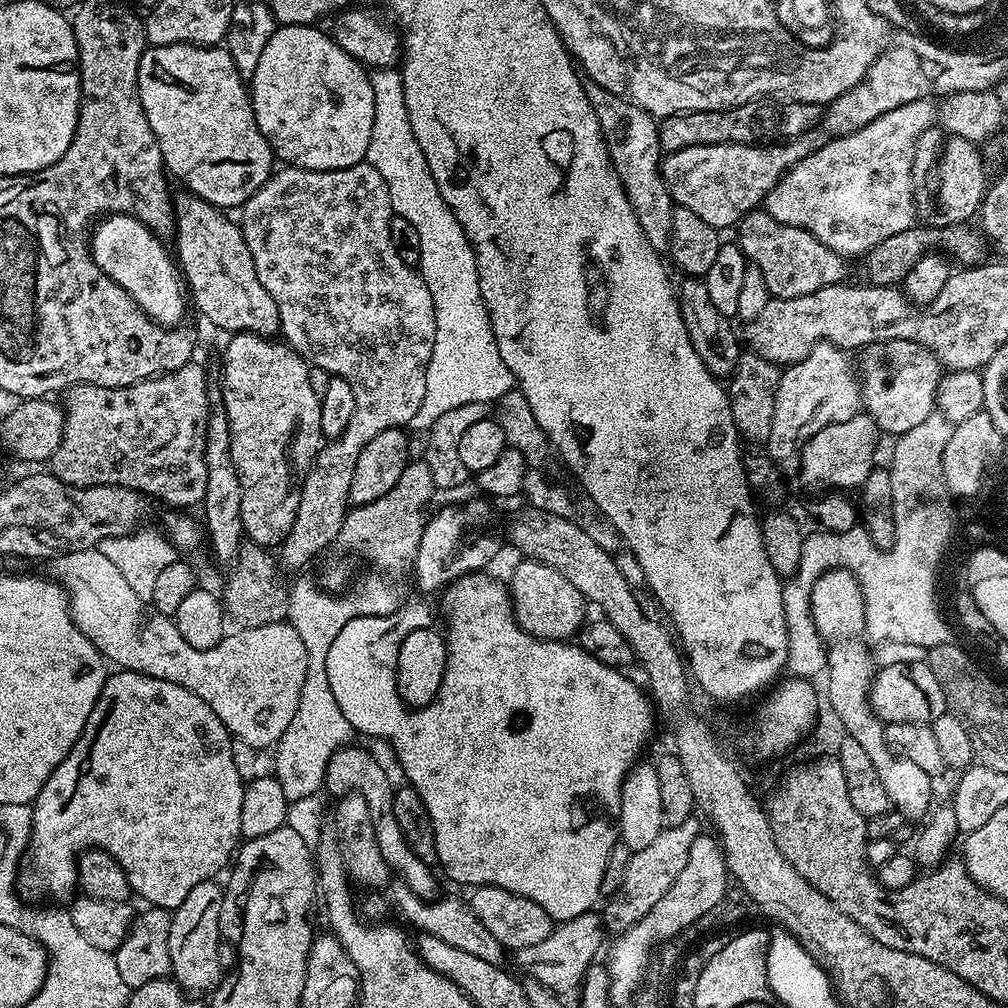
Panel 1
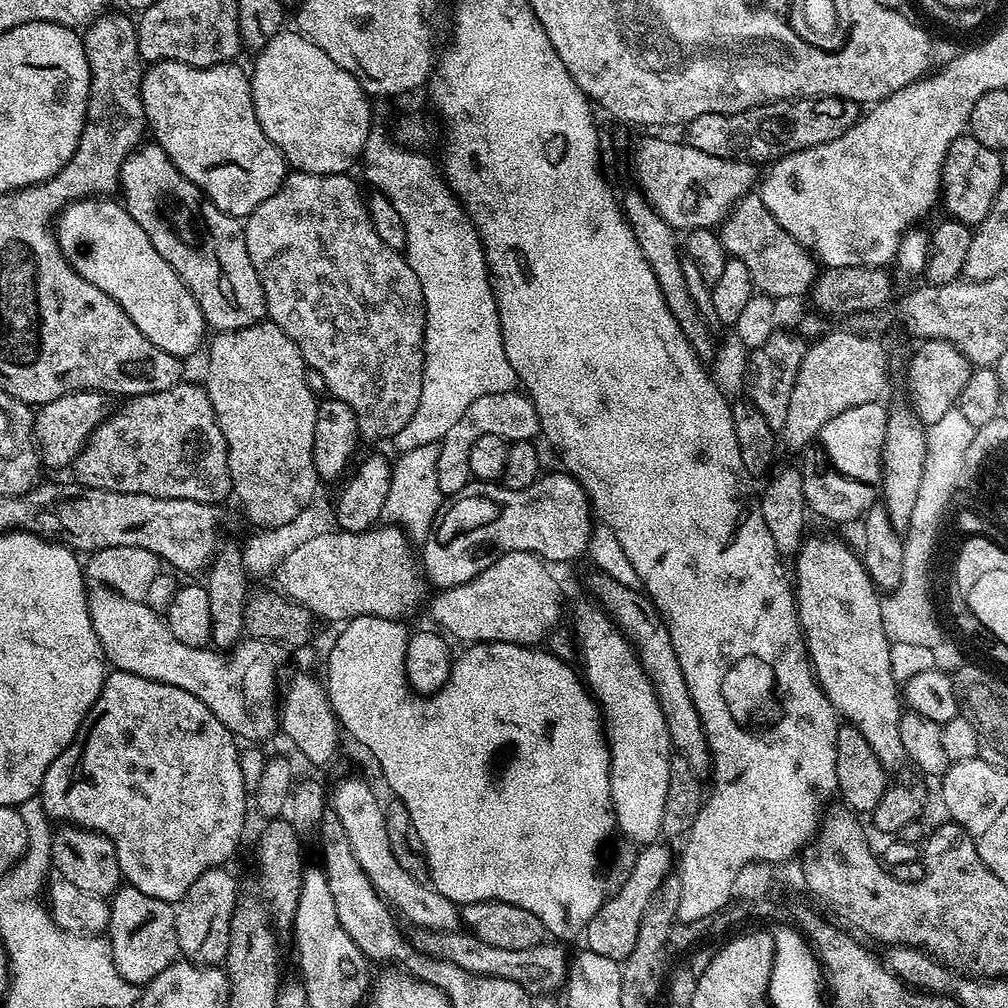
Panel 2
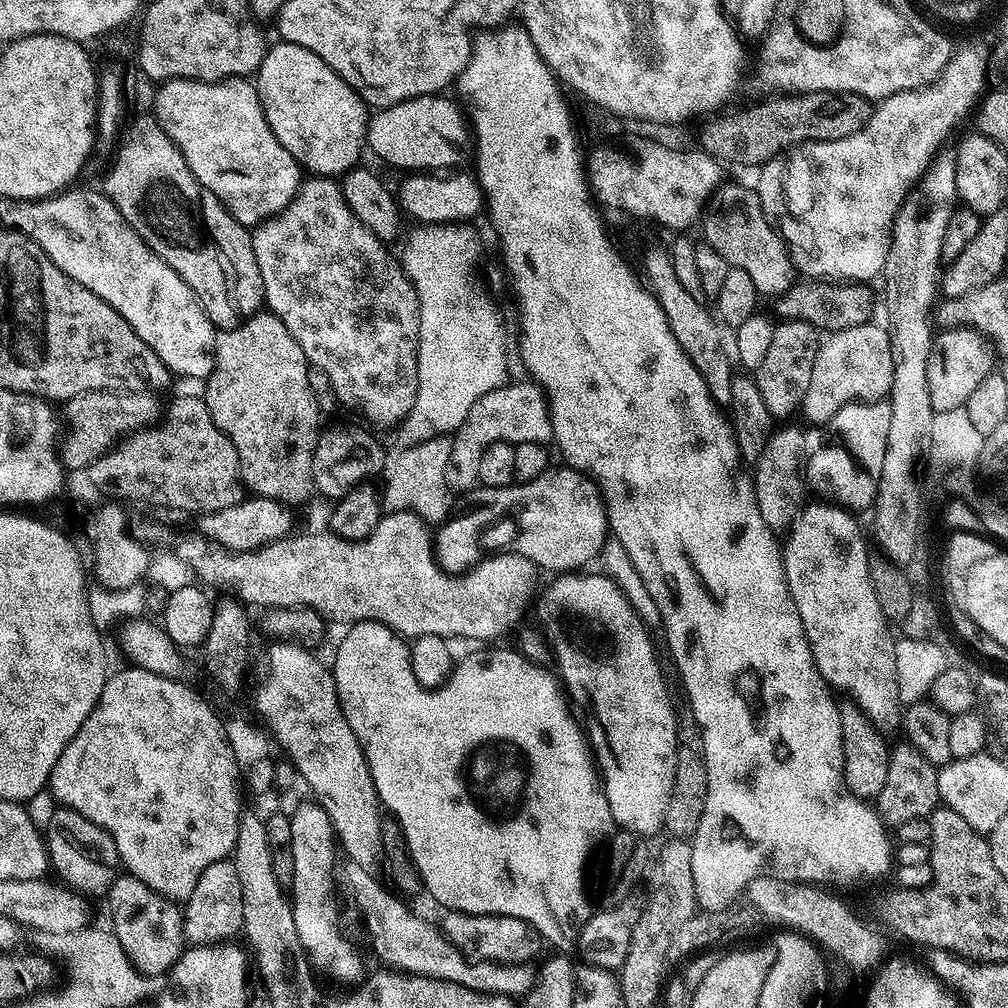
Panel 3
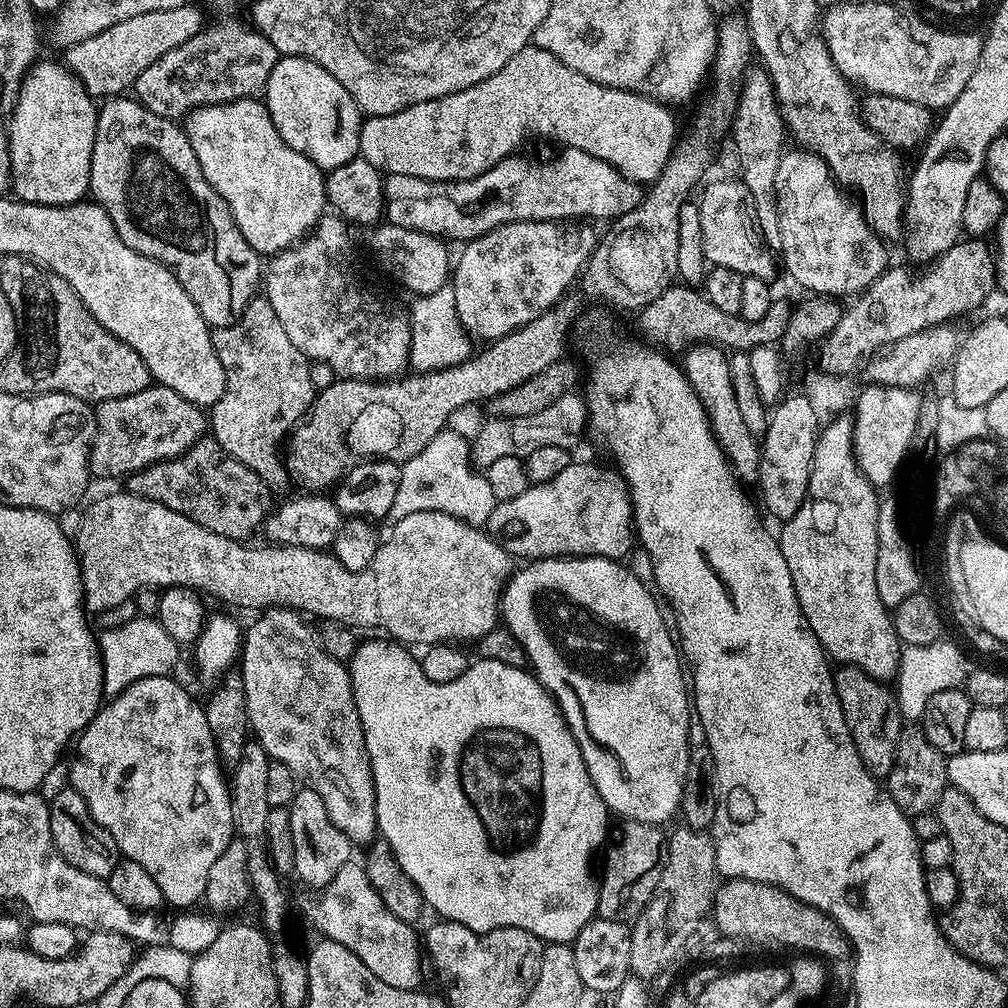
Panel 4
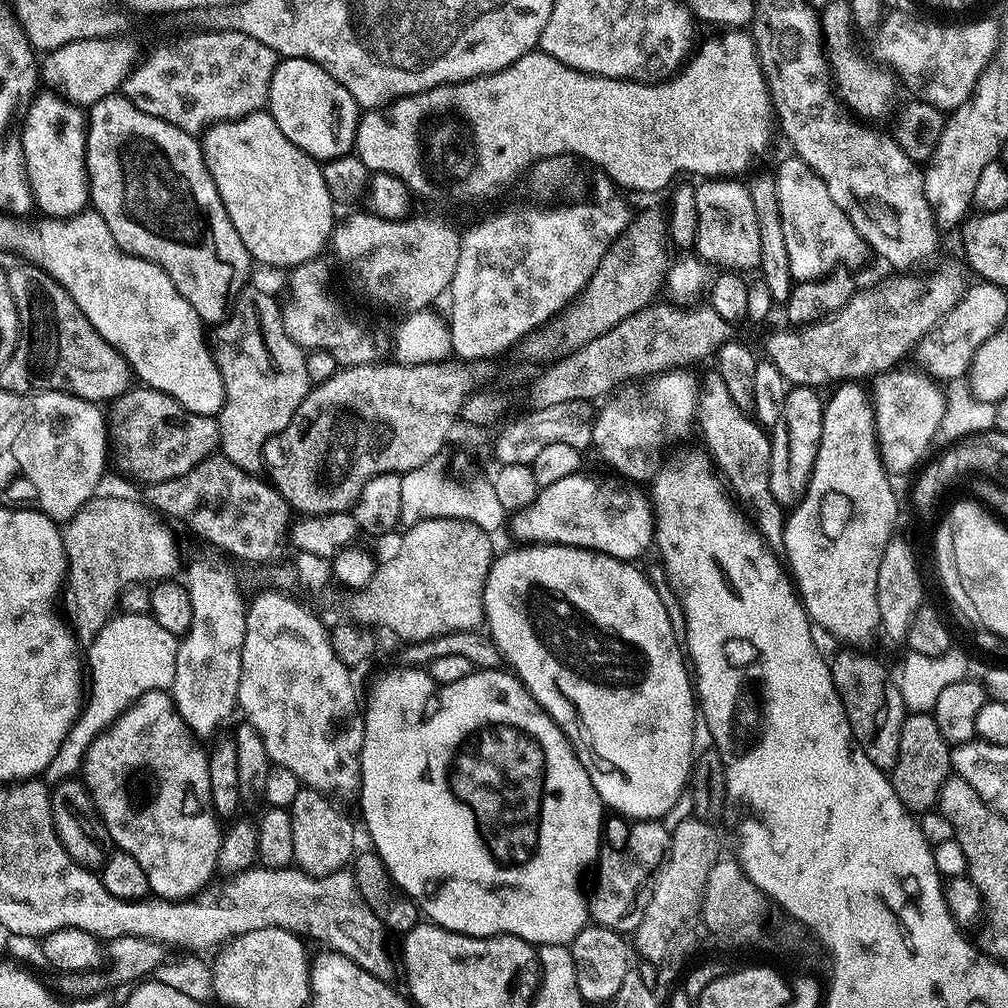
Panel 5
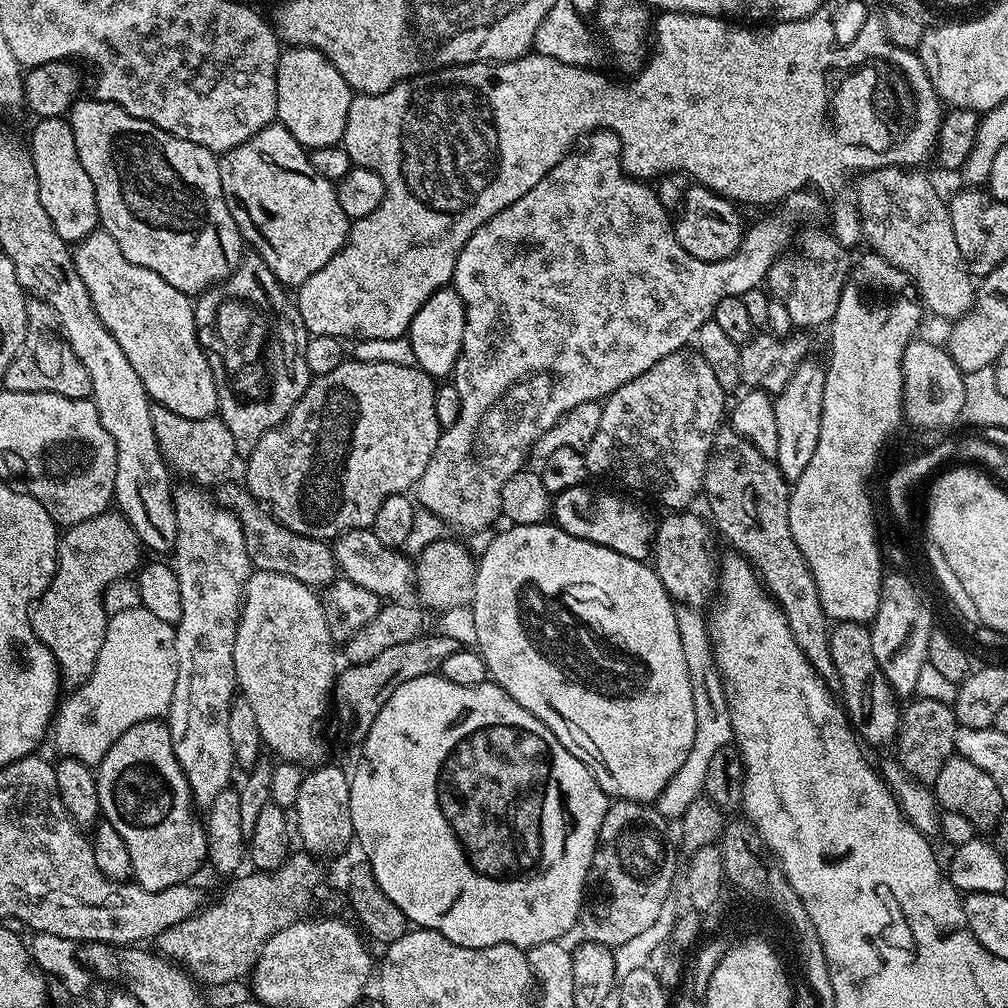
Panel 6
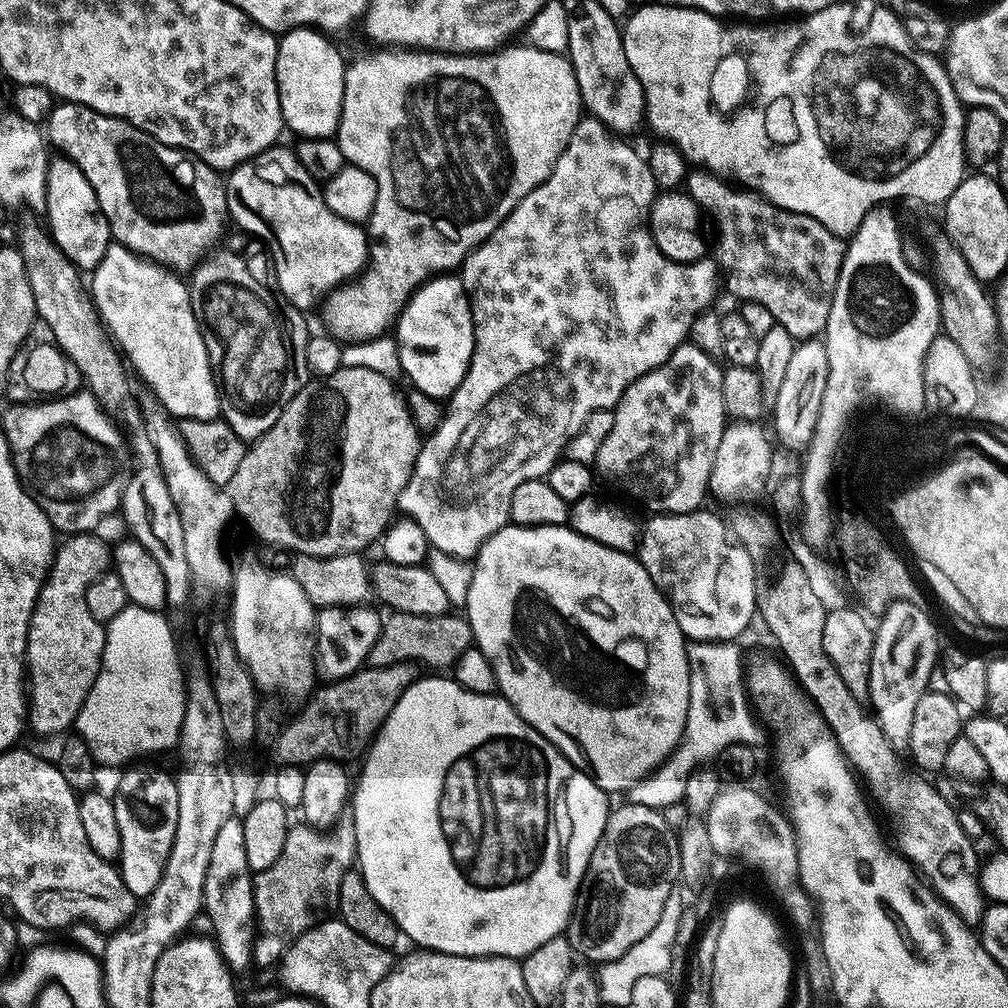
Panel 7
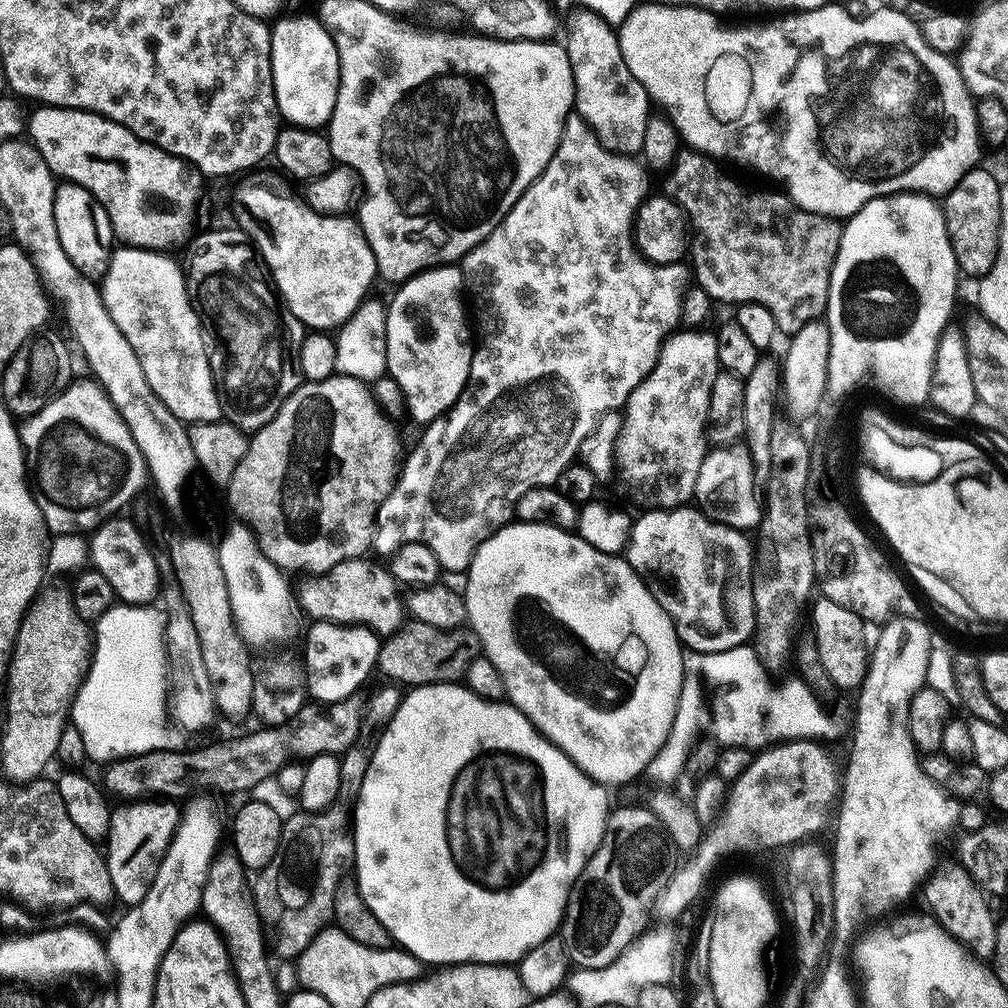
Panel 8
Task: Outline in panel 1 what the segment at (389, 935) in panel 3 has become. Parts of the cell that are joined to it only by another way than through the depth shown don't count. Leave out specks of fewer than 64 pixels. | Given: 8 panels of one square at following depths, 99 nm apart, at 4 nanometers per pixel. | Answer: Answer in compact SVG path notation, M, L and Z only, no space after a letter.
M593 910L586 914L578 914L578 918L557 923L553 927L550 938L542 938L534 946L515 949L516 964L525 973L527 979L542 982L550 991L557 994L564 992L574 993L584 983L584 976L592 964L597 963L598 955L605 947L604 936L606 937L606 924L601 913Z

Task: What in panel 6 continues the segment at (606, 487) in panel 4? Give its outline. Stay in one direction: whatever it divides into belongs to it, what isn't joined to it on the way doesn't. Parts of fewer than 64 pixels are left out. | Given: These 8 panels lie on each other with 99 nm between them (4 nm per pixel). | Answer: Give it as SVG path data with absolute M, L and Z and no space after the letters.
M581 486L574 490L555 493L552 501L552 516L557 528L566 530L574 538L582 538L594 542L598 546L606 546L618 554L626 554L626 558L647 561L651 557L654 547L654 524L648 521L648 516L636 504L631 504L628 500L623 500L620 496L615 496L612 492L599 492L596 488Z

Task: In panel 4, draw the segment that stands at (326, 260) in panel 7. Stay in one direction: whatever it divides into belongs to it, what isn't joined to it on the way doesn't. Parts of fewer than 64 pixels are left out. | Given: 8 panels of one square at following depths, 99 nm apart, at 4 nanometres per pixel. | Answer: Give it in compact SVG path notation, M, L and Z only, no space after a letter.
M259 99L204 104L183 117L182 127L190 138L190 146L194 146L194 154L198 154L198 166L202 166L206 182L210 182L210 186L214 186L216 193L224 199L242 238L246 238L249 246L261 257L271 258L277 252L299 244L320 223L320 217L326 212L325 173L310 162L310 158L298 154L298 150L285 142L282 134L278 134L267 107Z

